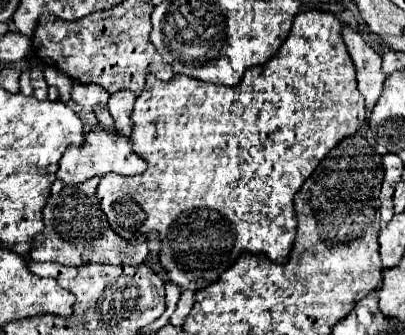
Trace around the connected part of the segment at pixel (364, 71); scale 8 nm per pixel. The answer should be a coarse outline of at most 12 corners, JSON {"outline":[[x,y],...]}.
{"outline":[[350,25],[344,43],[372,109],[386,79],[382,59]]}

